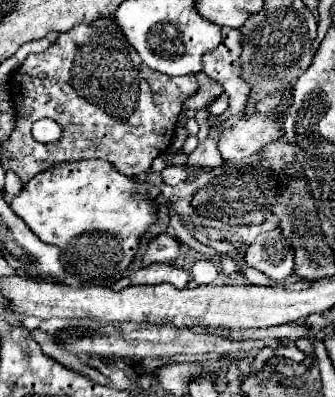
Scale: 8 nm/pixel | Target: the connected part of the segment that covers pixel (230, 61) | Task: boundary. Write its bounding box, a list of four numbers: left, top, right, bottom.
[203,27,249,124]

